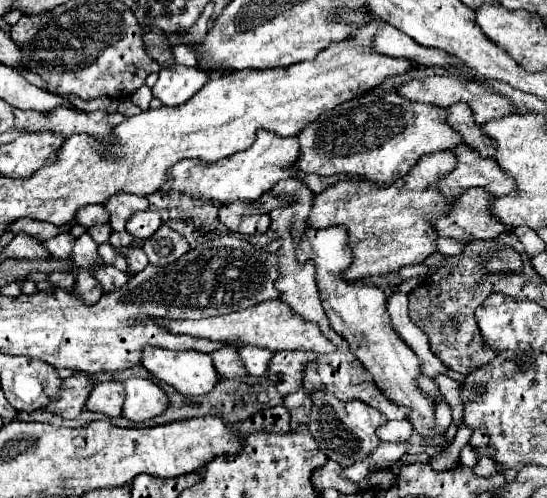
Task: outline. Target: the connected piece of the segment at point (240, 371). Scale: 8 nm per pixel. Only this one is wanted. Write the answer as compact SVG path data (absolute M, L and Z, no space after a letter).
M223 347L219 351L213 351L211 359L213 359L213 365L221 377L235 379L235 377L247 375L247 369L241 363L241 357L235 347Z

